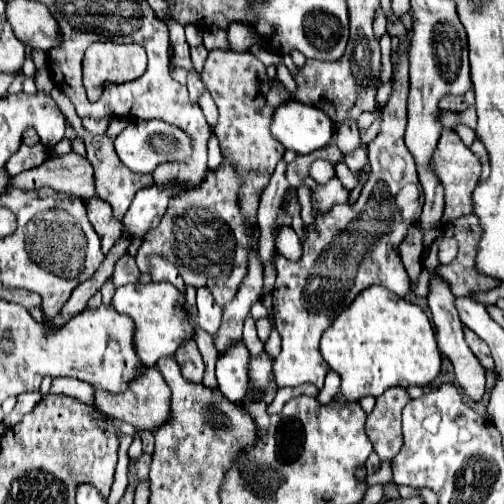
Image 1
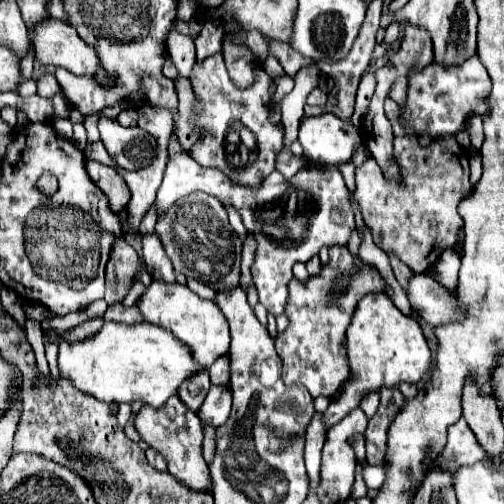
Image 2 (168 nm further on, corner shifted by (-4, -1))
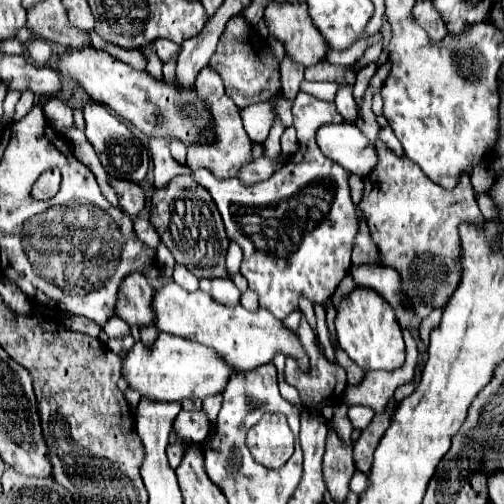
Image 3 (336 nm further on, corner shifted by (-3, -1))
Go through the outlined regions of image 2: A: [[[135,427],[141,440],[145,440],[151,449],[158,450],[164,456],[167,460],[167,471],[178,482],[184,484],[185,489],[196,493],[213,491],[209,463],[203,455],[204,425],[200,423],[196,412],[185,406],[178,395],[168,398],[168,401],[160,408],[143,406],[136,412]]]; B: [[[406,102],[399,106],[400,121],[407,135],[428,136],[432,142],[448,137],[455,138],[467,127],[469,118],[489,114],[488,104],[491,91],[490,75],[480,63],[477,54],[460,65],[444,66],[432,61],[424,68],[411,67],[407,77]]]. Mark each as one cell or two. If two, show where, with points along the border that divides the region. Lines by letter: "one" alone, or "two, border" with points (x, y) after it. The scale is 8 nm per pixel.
A: one
B: one

